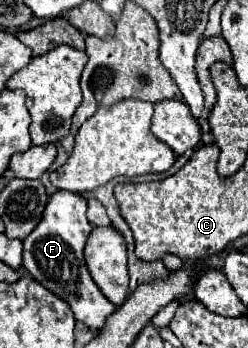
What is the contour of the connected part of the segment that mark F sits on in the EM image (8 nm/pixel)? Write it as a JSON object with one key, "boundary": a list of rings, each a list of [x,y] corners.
{"boundary":[[[56,191],[50,197],[46,205],[46,213],[42,215],[38,227],[24,239],[22,259],[24,259],[26,271],[38,283],[42,283],[48,291],[52,291],[54,295],[58,295],[70,305],[76,321],[84,323],[94,331],[100,331],[100,327],[116,311],[116,307],[102,295],[102,291],[98,291],[84,263],[84,247],[92,231],[92,225],[86,219],[86,209],[88,209],[88,203],[82,195]]]}

